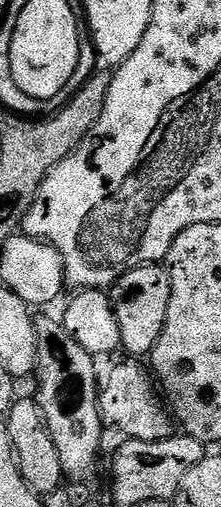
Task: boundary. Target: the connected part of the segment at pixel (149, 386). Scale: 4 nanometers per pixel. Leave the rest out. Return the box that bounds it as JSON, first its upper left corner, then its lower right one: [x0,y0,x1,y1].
[98,362,176,441]

